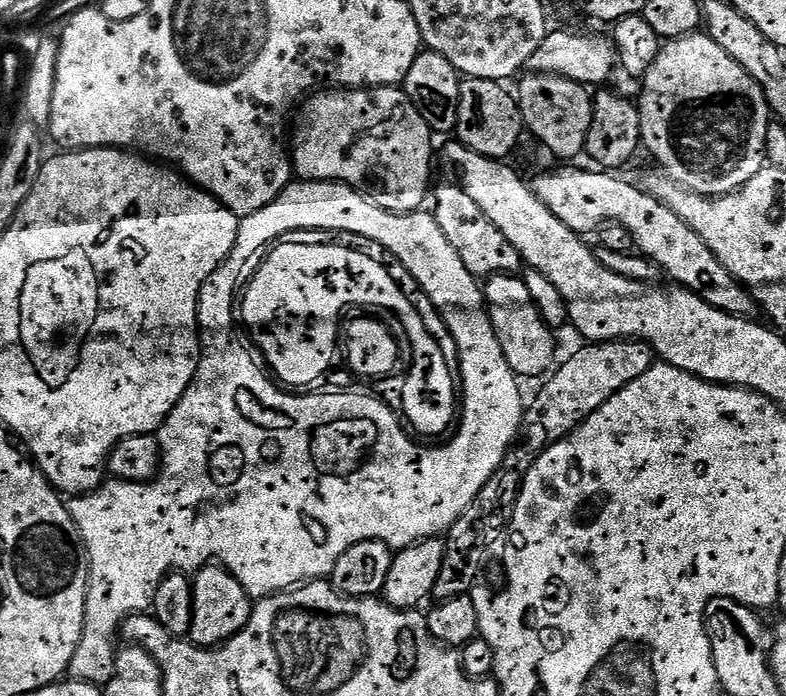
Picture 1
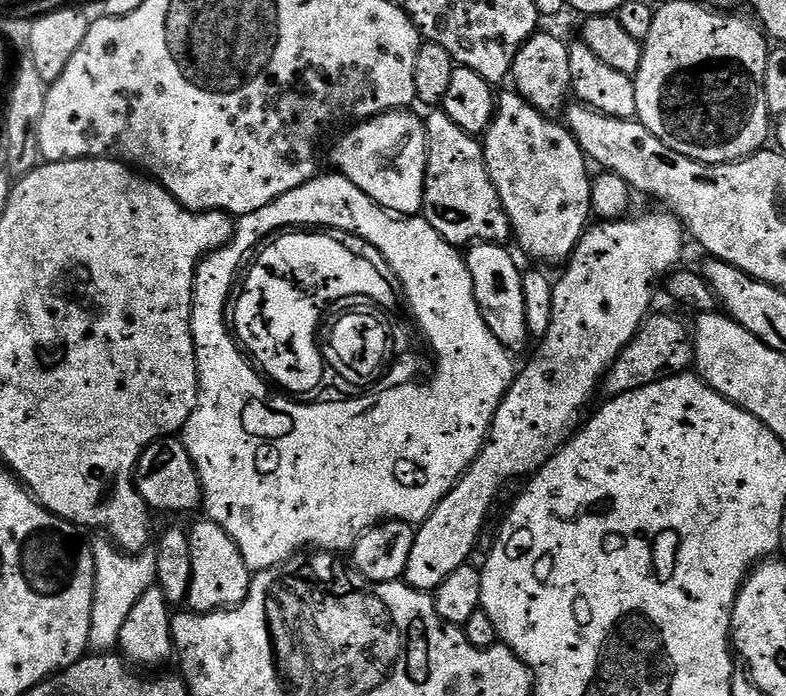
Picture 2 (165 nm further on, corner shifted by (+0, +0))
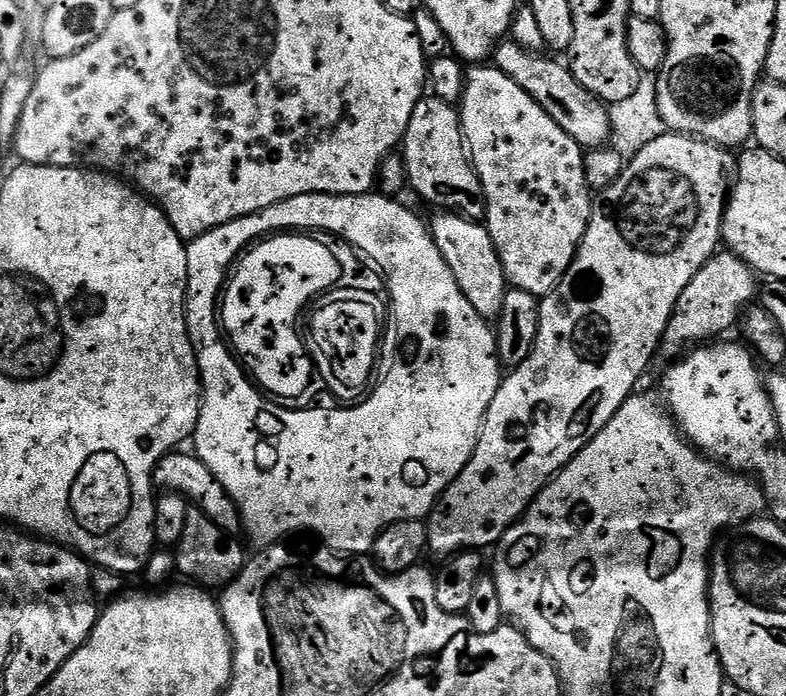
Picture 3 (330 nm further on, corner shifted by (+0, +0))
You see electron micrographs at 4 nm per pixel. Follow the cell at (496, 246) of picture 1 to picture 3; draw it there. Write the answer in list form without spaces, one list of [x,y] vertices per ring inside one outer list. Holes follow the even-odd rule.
[[[425,95],[418,102],[418,106],[414,106],[414,114],[410,114],[410,126],[406,126],[406,134],[402,141],[402,159],[404,162],[404,171],[406,173],[407,183],[410,188],[413,188],[422,199],[428,204],[433,204],[436,210],[443,210],[445,212],[455,212],[458,216],[466,216],[469,220],[477,222],[483,221],[486,216],[486,205],[484,203],[484,187],[476,173],[476,167],[472,165],[472,158],[468,155],[468,146],[464,142],[464,132],[460,128],[460,113],[453,105],[442,102],[436,95]]]

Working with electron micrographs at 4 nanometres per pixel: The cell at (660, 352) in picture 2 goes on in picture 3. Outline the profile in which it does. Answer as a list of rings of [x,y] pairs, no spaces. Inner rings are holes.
[[[727,250],[717,251],[712,256],[702,270],[698,272],[690,280],[690,286],[686,286],[686,290],[682,292],[682,298],[676,303],[676,308],[672,311],[670,322],[664,331],[664,337],[660,339],[659,355],[665,356],[668,362],[675,361],[677,358],[683,357],[689,350],[703,345],[705,342],[711,341],[713,338],[720,338],[728,327],[735,325],[739,321],[742,313],[753,303],[752,300],[757,299],[758,288],[756,292],[757,273],[752,271],[752,267],[742,258],[738,258],[734,253]]]

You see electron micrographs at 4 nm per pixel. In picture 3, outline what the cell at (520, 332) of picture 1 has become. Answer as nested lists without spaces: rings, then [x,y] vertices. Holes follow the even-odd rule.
[[[441,211],[430,220],[430,231],[446,266],[454,274],[466,302],[478,310],[483,320],[495,321],[502,314],[502,302],[506,302],[509,290],[508,279],[504,277],[502,262],[496,253],[494,242],[483,223],[458,216],[455,212]]]

